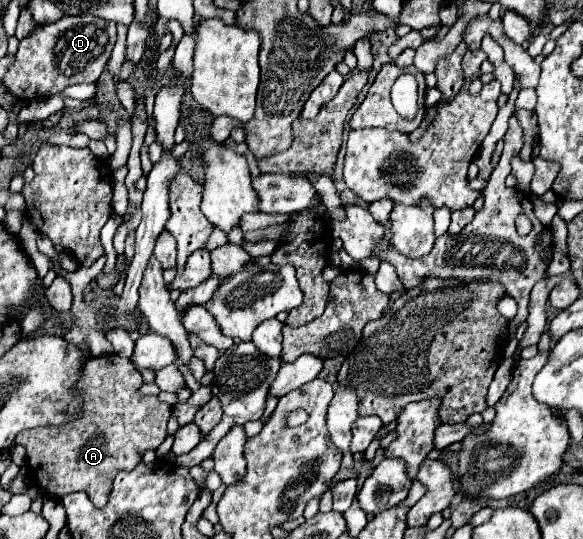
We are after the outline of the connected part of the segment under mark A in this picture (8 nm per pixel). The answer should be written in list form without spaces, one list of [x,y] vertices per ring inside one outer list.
[[[108,354],[108,356],[100,356],[100,358],[90,358],[86,362],[82,380],[78,384],[78,388],[84,394],[84,412],[82,418],[72,420],[64,426],[58,428],[34,428],[34,430],[22,430],[16,436],[16,442],[22,444],[26,448],[26,460],[28,460],[28,468],[32,470],[38,488],[50,496],[50,498],[62,498],[66,494],[72,492],[86,492],[88,498],[92,500],[92,504],[96,508],[102,508],[108,502],[110,490],[112,490],[112,482],[114,476],[120,470],[130,470],[134,468],[140,460],[142,454],[148,448],[160,446],[162,440],[166,438],[166,424],[168,418],[172,414],[172,408],[164,402],[158,400],[158,396],[144,396],[140,394],[140,386],[144,384],[142,374],[130,364],[130,358],[122,358],[118,354]]]

